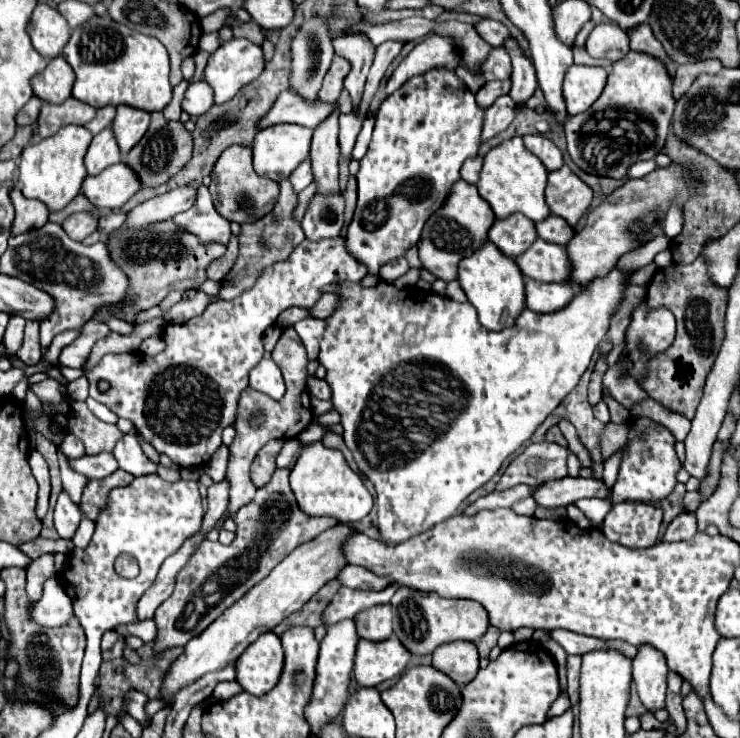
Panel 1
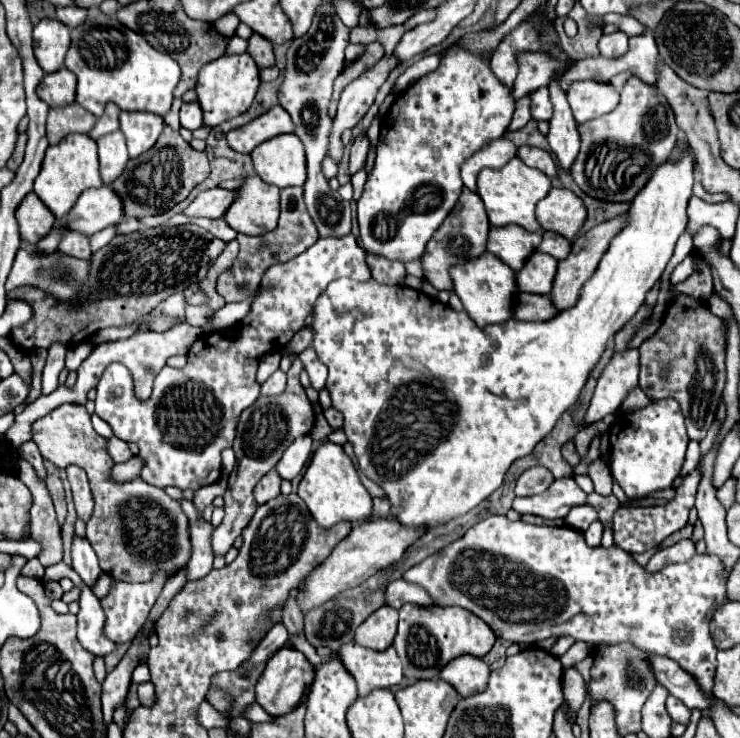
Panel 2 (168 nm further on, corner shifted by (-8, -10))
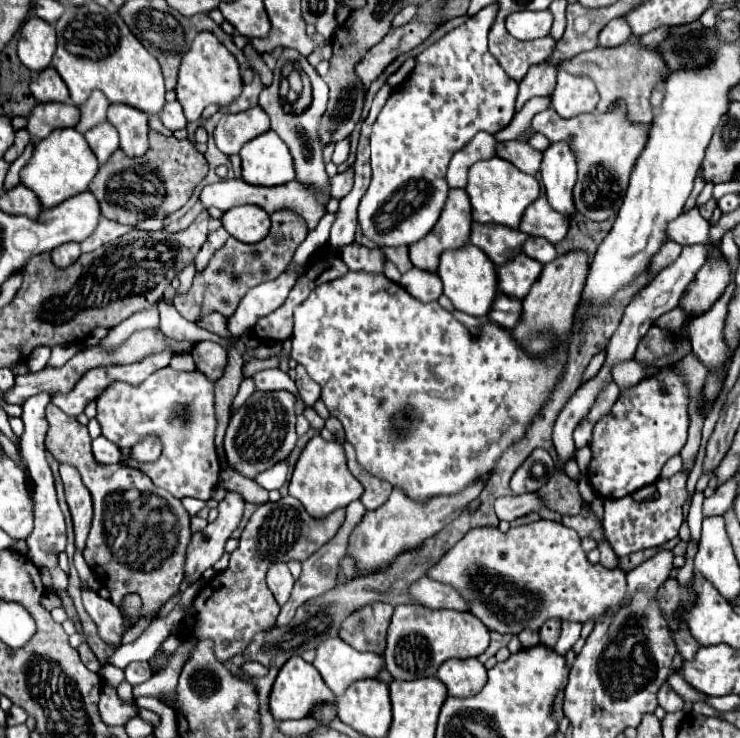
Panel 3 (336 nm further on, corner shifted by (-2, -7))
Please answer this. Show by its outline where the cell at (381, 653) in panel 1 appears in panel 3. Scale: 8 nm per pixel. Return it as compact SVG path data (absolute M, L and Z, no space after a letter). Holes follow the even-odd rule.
M342 638L322 642L312 664L334 696L342 696L356 680L376 678L378 672L386 668L382 654L358 652L350 644L344 644Z

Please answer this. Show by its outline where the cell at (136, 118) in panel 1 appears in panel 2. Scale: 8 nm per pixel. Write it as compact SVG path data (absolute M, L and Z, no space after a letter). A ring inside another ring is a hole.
M128 111L120 113L120 131L126 137L130 157L138 157L144 151L148 151L156 143L162 129L164 129L164 121L158 115L128 113Z

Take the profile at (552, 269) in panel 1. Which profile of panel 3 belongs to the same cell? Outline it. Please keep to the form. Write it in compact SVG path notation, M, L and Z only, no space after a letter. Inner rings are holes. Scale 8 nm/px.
M518 254L502 268L498 268L498 288L504 294L522 300L530 292L532 284L538 280L540 272L542 264L538 260L532 260L526 254Z

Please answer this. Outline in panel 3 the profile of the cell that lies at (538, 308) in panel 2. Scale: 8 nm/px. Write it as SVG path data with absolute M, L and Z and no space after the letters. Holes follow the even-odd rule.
M498 292L492 310L488 312L488 318L494 320L496 324L502 324L504 328L514 328L518 320L522 318L522 302L518 298L510 298L502 292Z

